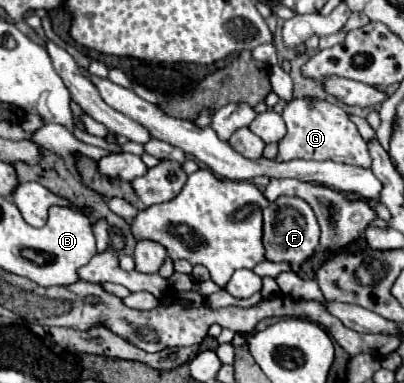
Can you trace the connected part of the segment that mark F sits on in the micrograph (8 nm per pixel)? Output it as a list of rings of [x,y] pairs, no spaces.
[[[283,196],[277,198],[275,202],[271,202],[265,210],[263,210],[263,244],[267,250],[267,258],[271,262],[281,262],[287,260],[293,264],[293,270],[297,270],[317,248],[319,244],[319,222],[315,218],[315,212],[311,210],[311,206],[297,196]]]

